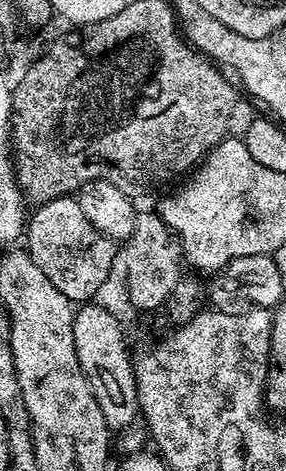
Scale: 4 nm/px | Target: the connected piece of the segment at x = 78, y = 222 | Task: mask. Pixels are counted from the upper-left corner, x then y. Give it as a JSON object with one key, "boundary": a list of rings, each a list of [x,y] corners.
{"boundary":[[[76,197],[50,198],[48,202],[40,203],[36,209],[34,214],[32,211],[27,222],[27,239],[29,238],[27,253],[31,256],[31,260],[39,264],[40,270],[47,275],[47,280],[51,280],[51,284],[55,284],[55,288],[59,288],[59,292],[63,292],[63,296],[70,298],[74,304],[85,304],[96,299],[93,297],[104,288],[105,281],[113,270],[113,261],[116,258],[118,261],[119,258],[118,247],[117,250],[113,247],[116,246],[114,239],[99,232],[95,224],[87,220],[81,203]]]}

